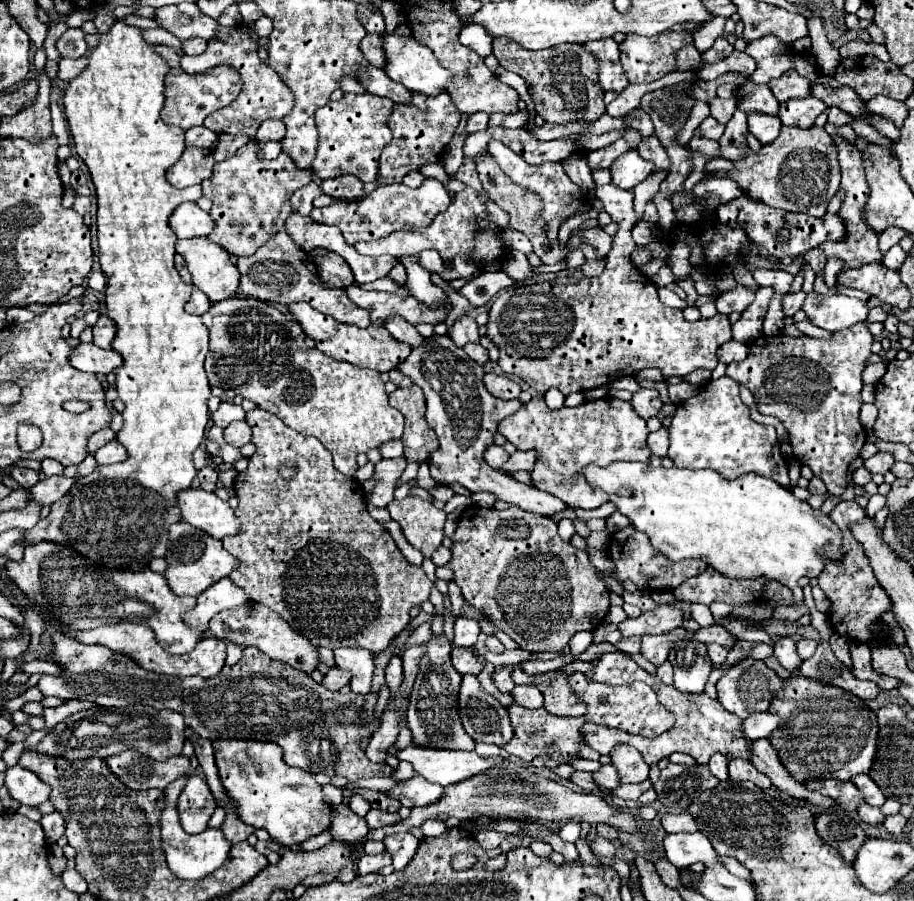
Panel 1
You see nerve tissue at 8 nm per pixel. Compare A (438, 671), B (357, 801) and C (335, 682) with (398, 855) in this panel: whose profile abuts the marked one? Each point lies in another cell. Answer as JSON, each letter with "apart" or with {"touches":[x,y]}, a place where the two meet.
{"A":"apart","B":"apart","C":"apart"}

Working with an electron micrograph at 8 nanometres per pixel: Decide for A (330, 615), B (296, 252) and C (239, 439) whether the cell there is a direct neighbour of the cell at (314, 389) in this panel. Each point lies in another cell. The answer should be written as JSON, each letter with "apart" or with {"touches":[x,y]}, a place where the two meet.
{"A":{"touches":[308,435]},"B":{"touches":[257,299]},"C":"apart"}

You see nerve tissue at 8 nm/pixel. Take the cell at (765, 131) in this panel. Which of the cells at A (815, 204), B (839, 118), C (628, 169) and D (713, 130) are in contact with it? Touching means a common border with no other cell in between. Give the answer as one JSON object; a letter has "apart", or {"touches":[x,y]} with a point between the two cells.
{"A":{"touches":[776,137]},"B":"apart","C":"apart","D":"apart"}

